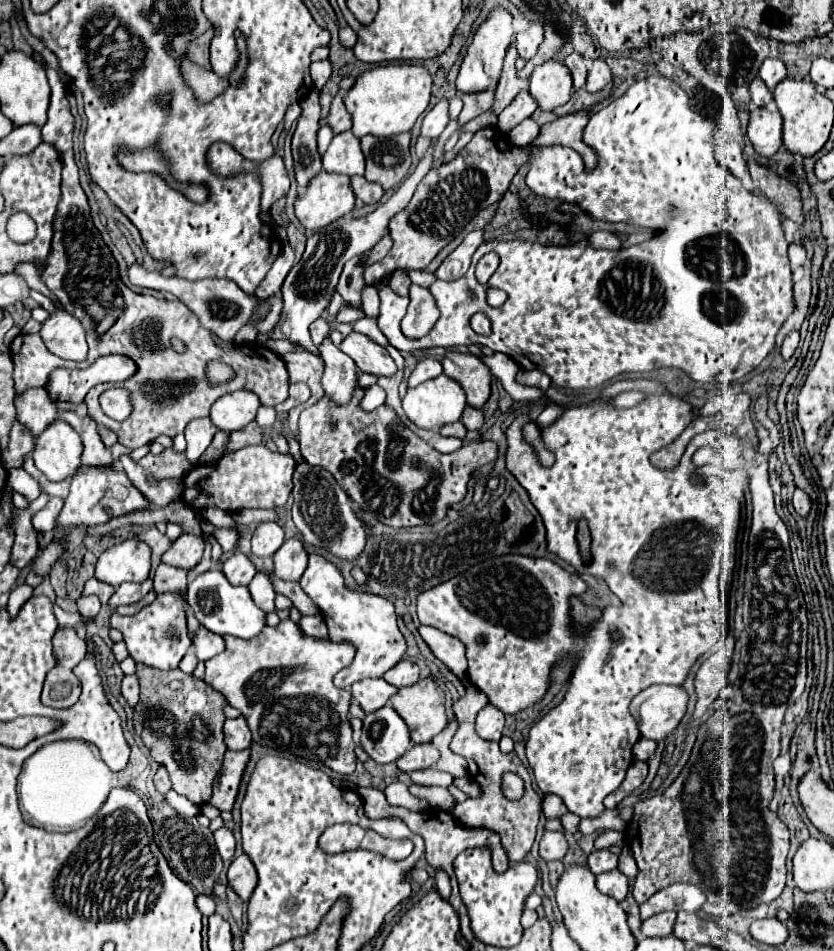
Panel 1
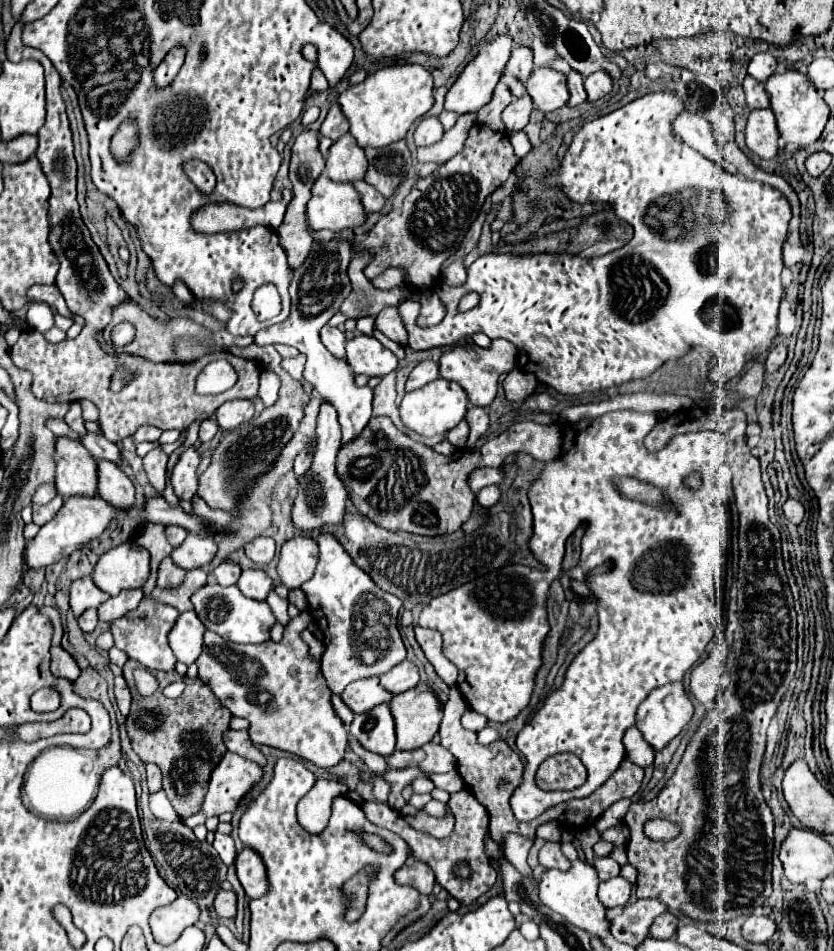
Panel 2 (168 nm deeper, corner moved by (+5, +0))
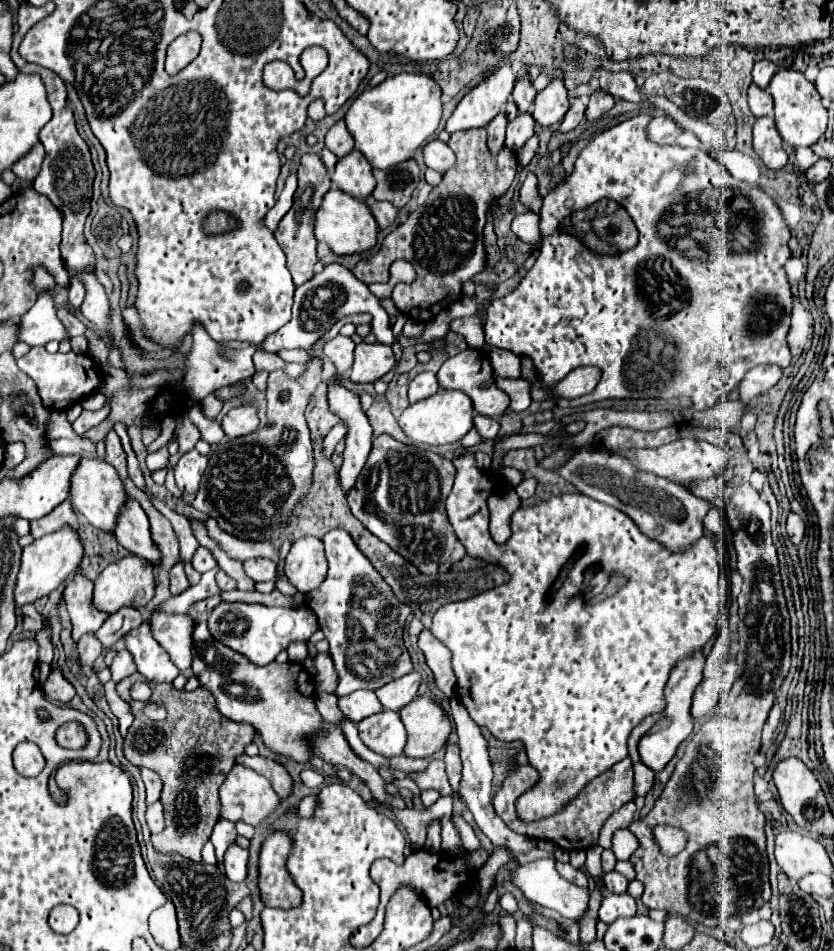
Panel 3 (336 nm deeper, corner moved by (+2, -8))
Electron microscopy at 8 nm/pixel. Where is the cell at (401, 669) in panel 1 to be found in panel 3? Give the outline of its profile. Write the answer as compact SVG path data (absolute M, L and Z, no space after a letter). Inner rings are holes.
M412 671L388 685L380 687L376 691L376 695L378 695L380 703L384 705L384 709L400 711L404 705L408 705L410 701L416 699L420 683L422 683L422 675L418 671Z

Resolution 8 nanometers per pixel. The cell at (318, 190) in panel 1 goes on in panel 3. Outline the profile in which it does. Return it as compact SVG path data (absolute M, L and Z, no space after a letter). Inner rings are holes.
M330 189L322 205L316 213L316 223L314 223L314 235L318 241L326 243L336 255L352 255L360 253L366 249L372 249L376 245L376 235L378 235L378 223L374 221L370 209L366 207L364 201L344 195L338 189Z

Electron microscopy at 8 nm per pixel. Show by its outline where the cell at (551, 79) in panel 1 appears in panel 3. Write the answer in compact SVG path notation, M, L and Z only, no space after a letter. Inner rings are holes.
M554 79L546 89L542 89L536 95L532 117L536 119L536 123L544 127L556 125L562 121L568 107L570 107L570 101L568 101L568 91L564 87L564 81Z

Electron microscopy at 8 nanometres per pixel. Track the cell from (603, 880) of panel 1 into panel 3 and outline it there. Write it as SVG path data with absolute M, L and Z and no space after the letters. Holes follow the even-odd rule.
M608 893L600 907L600 921L612 923L618 917L632 917L634 913L636 913L636 901L628 893L622 895Z

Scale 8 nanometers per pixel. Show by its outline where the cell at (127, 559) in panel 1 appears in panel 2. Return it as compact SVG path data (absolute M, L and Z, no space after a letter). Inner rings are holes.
M137 543L109 549L95 565L93 581L109 595L123 589L141 589L149 577L149 553Z

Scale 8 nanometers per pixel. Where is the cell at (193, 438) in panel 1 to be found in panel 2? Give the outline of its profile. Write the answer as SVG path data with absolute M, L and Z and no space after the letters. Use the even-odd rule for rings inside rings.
M205 419L205 421L201 423L201 429L199 429L199 439L201 439L203 443L205 443L205 441L211 441L211 439L215 437L217 429L219 429L219 425L215 423L215 419Z

